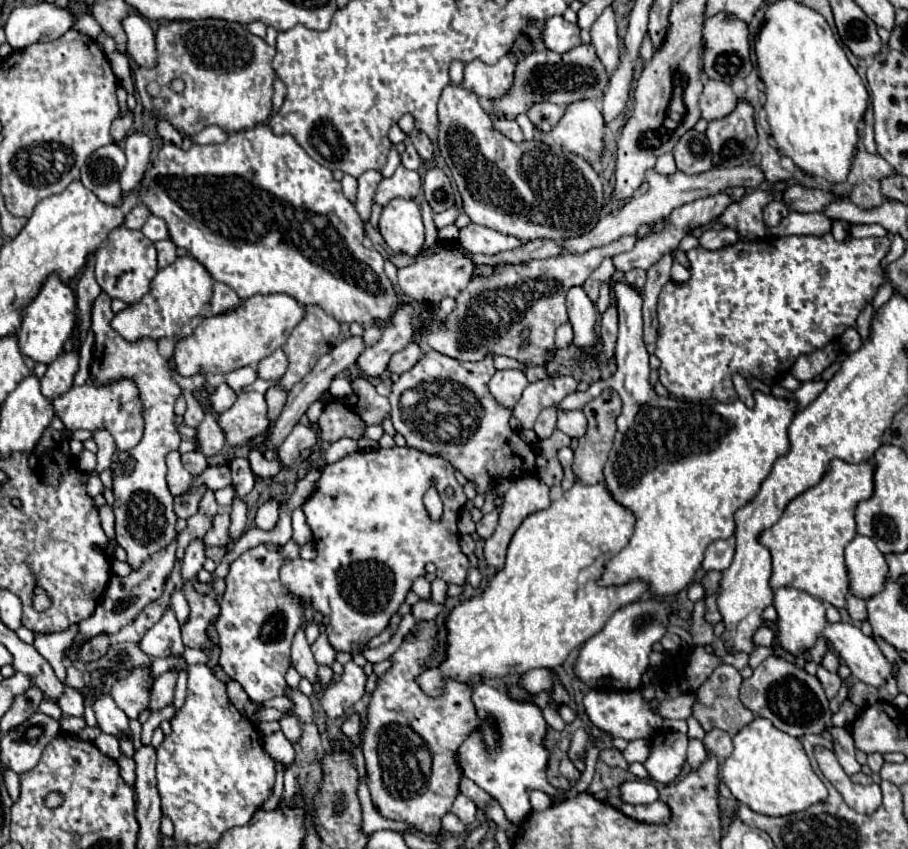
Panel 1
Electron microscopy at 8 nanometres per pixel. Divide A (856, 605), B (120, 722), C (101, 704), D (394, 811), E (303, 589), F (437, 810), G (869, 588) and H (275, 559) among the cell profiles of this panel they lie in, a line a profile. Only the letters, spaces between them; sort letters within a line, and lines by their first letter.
A
B C
D F
E
G
H

